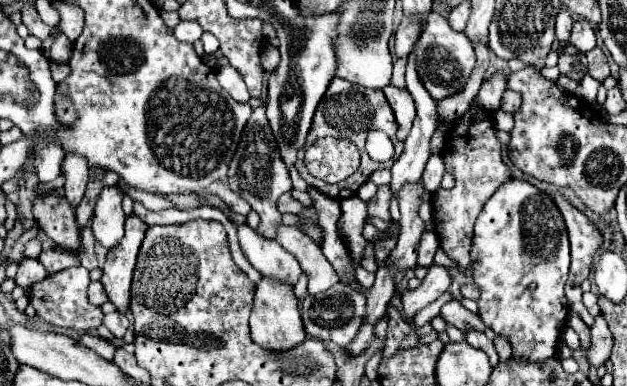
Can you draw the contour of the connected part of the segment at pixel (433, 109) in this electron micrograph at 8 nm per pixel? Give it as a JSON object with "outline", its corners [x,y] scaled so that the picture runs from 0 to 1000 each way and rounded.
{"outline":[[[656,132],[652,137],[652,163],[649,163],[649,189],[646,189],[646,205],[649,205],[649,236],[656,241],[659,262],[662,262],[662,277],[665,277],[665,303],[659,313],[659,329],[656,329],[656,345],[649,355],[649,370],[646,370],[646,386],[643,386],[643,402],[630,417],[630,427],[624,433],[624,453],[627,453],[627,469],[624,469],[624,495],[627,505],[633,505],[636,484],[643,474],[652,474],[652,469],[665,469],[671,453],[675,453],[675,438],[678,438],[678,422],[681,412],[687,407],[687,381],[684,381],[684,365],[687,365],[687,350],[694,345],[694,324],[697,324],[697,262],[678,236],[675,215],[671,215],[671,199],[662,179],[662,137]]]}

